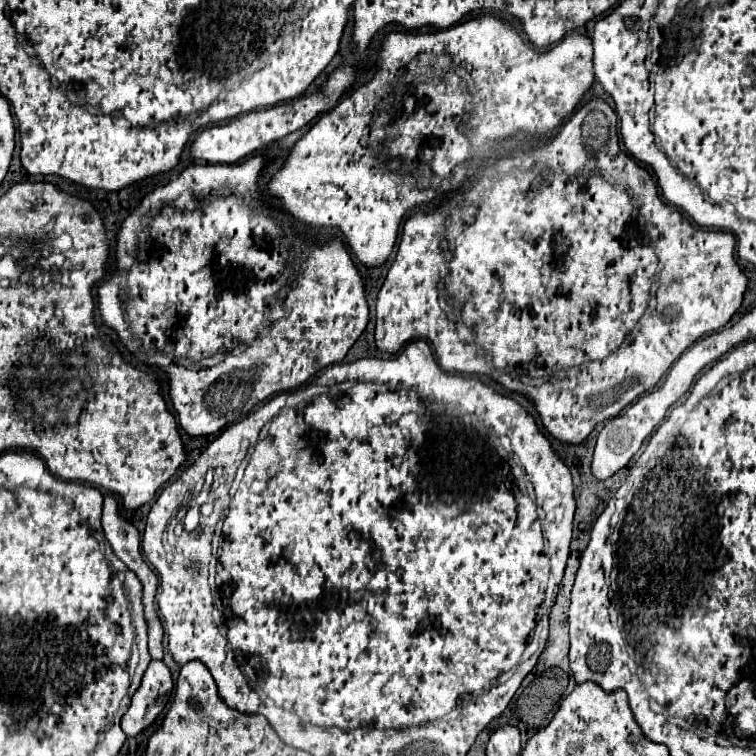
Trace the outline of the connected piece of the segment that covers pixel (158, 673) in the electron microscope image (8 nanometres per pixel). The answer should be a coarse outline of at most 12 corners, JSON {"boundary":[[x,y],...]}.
{"boundary":[[151,660],[121,728],[141,734],[163,710],[159,698],[173,680],[161,660]]}

